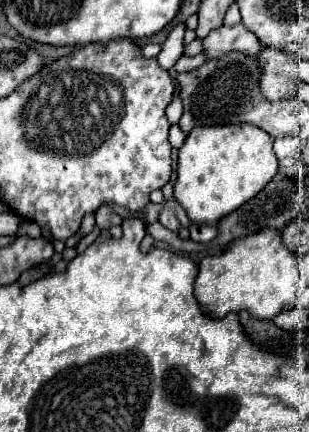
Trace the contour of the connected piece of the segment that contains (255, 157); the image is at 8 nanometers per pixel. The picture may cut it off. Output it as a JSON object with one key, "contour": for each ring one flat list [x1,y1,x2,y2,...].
{"contour":[[254,125,196,127,178,151,178,179,174,197,186,209,192,223,214,225,224,215,258,195,278,173,272,137]]}

